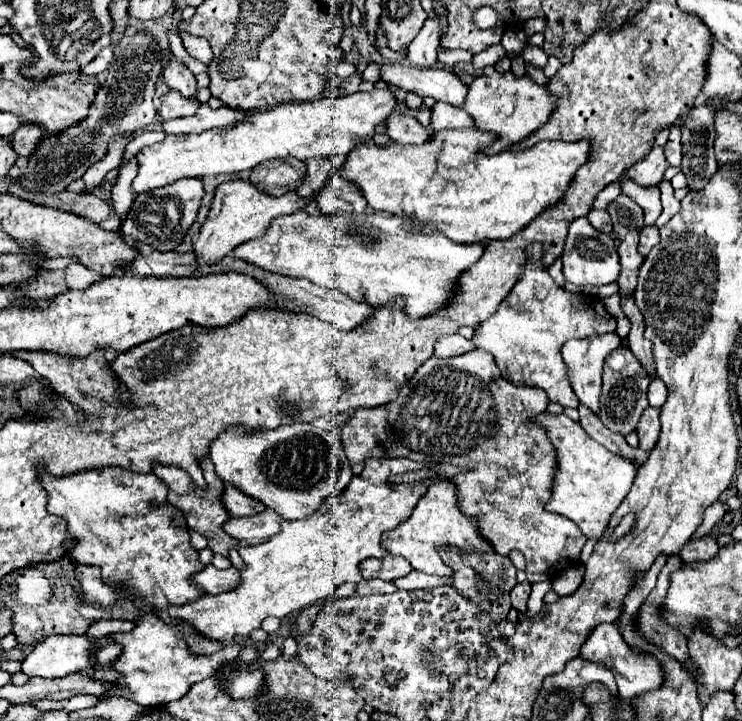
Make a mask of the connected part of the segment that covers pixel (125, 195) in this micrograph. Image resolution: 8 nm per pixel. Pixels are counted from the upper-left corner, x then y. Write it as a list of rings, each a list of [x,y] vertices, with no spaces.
[[[132,158],[124,168],[120,168],[118,180],[112,186],[112,208],[114,212],[120,216],[120,224],[124,222],[132,202],[134,202],[134,190],[132,190],[132,180],[138,172],[138,162],[136,158]]]

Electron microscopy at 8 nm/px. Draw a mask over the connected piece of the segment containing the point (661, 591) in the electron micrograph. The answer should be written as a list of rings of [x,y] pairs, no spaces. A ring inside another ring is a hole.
[[[680,556],[668,558],[668,562],[664,564],[664,568],[658,574],[658,582],[656,582],[654,590],[648,594],[648,598],[644,600],[644,604],[640,606],[638,616],[636,616],[638,632],[642,632],[644,638],[650,640],[650,644],[656,644],[656,648],[664,650],[664,654],[668,654],[676,660],[684,660],[688,656],[688,648],[686,648],[688,642],[676,628],[670,628],[662,620],[660,604],[670,586],[670,574],[674,570],[678,570],[680,564],[682,564]]]

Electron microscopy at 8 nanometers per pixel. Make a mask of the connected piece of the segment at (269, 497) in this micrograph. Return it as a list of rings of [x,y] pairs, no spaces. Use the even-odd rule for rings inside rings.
[[[290,424],[276,430],[244,430],[244,426],[230,426],[216,440],[212,440],[210,460],[214,462],[216,474],[224,482],[262,502],[266,508],[272,508],[284,520],[298,520],[314,514],[326,498],[340,494],[352,480],[352,470],[336,432],[322,430],[312,424]]]

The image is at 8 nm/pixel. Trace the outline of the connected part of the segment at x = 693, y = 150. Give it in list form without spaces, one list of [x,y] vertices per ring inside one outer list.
[[[694,104],[694,108],[680,120],[682,128],[682,164],[688,188],[704,190],[708,180],[716,174],[718,162],[714,158],[714,108],[708,104]]]

